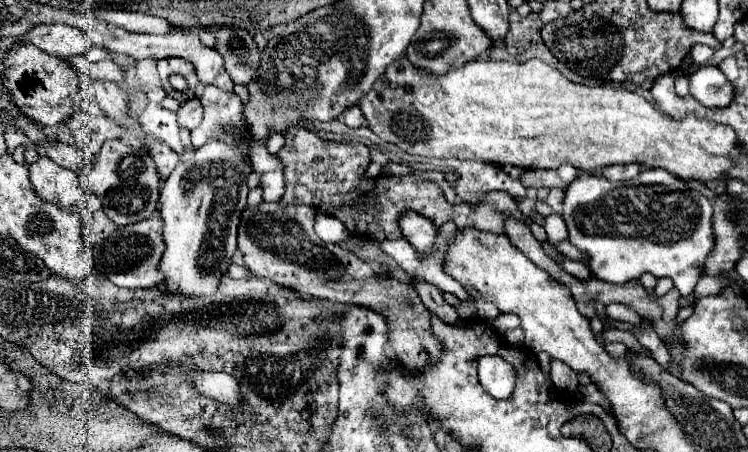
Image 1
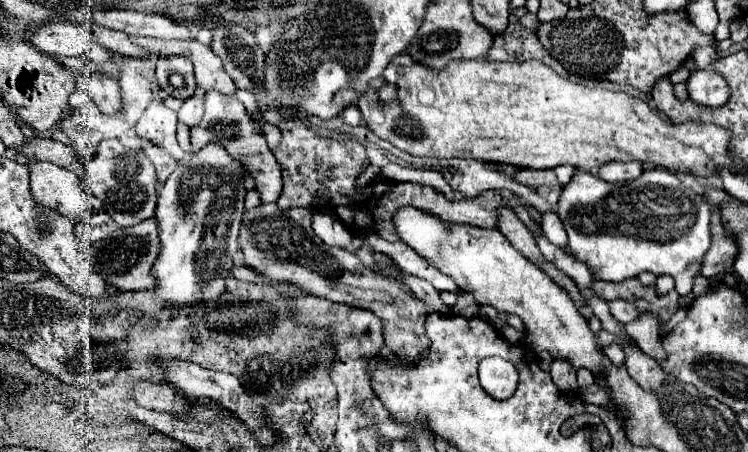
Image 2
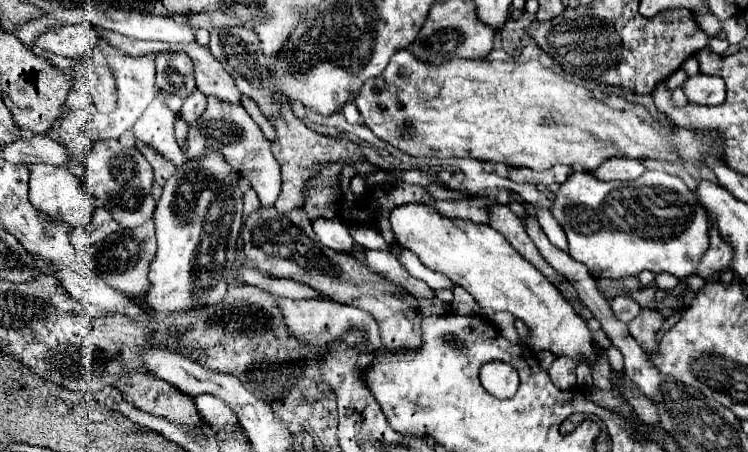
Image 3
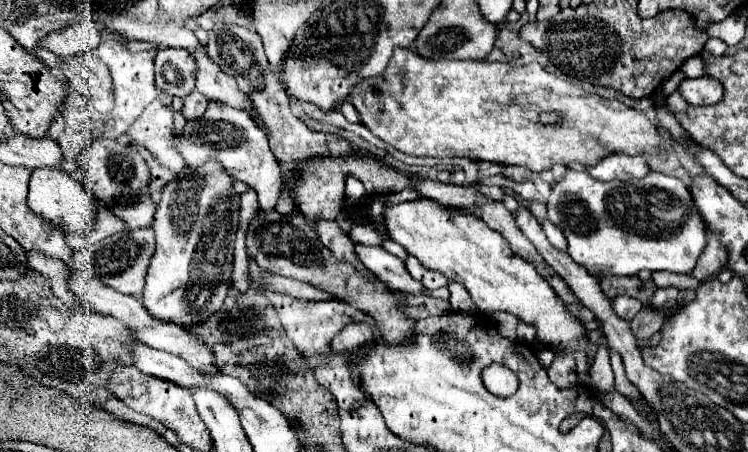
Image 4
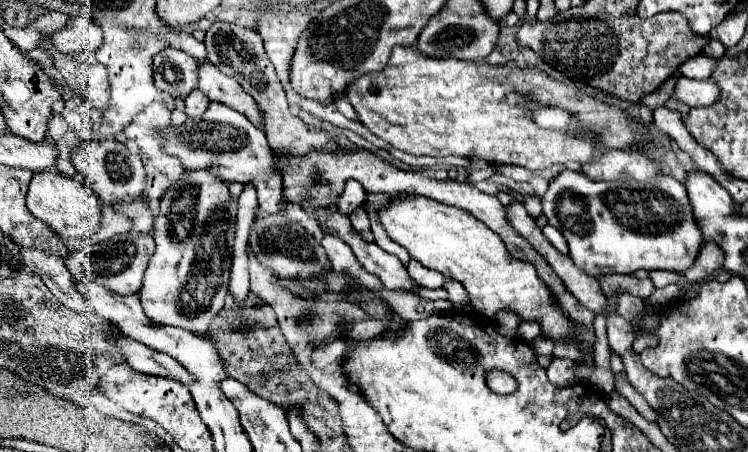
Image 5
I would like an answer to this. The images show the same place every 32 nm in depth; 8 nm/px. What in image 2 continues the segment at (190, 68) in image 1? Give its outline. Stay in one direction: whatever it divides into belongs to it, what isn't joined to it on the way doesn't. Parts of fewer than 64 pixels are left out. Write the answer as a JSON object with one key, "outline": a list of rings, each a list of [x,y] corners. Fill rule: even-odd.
{"outline":[[[160,56],[158,64],[156,64],[156,76],[158,82],[162,86],[162,90],[166,90],[168,94],[186,100],[194,94],[196,88],[196,80],[194,80],[194,68],[192,62],[188,62],[184,56]],[[174,76],[182,76],[182,86],[176,86]]]}

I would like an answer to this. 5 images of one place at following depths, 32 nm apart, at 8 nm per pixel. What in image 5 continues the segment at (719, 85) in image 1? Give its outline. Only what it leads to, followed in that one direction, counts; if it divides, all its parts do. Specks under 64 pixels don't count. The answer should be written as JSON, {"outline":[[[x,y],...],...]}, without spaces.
{"outline":[[[680,78],[674,88],[674,96],[678,96],[678,100],[688,104],[690,108],[710,106],[720,98],[720,88],[712,78],[708,78],[708,80]]]}

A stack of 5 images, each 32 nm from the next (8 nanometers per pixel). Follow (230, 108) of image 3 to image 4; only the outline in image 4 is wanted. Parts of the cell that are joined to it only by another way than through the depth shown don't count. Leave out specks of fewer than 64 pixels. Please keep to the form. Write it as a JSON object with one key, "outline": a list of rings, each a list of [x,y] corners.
{"outline":[[[212,100],[204,116],[200,120],[188,122],[184,134],[176,136],[176,146],[188,168],[202,166],[210,158],[220,160],[232,178],[242,180],[256,190],[260,200],[260,210],[274,210],[276,200],[280,198],[280,192],[282,192],[280,164],[272,156],[266,134],[248,116],[248,112]]]}

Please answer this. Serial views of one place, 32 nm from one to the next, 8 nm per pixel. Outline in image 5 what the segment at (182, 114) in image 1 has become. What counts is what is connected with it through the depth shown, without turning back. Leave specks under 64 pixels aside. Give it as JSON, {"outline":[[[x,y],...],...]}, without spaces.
{"outline":[[[194,90],[194,92],[190,92],[190,94],[184,98],[184,104],[186,104],[186,108],[184,108],[186,116],[188,116],[188,118],[198,118],[198,116],[204,114],[204,110],[206,110],[208,104],[210,104],[210,100],[208,100],[200,90]]]}

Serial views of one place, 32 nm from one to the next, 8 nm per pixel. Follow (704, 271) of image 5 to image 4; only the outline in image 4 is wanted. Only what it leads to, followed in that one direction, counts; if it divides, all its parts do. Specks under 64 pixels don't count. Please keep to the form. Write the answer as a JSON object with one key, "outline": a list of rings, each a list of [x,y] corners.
{"outline":[[[710,232],[708,234],[708,248],[698,258],[698,264],[690,276],[698,278],[698,280],[708,280],[708,278],[712,278],[712,274],[726,268],[726,262],[728,262],[728,250],[724,248],[724,244],[720,244],[716,234]]]}

